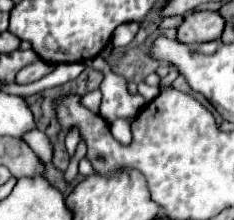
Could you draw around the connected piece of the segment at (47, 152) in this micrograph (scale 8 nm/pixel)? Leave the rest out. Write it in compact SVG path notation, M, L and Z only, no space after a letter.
M33 129L33 131L29 131L23 139L25 139L25 143L37 153L37 157L43 159L43 163L51 163L51 157L53 157L53 145L51 145L49 137L47 137L43 131Z

